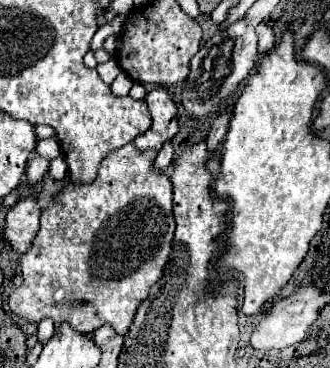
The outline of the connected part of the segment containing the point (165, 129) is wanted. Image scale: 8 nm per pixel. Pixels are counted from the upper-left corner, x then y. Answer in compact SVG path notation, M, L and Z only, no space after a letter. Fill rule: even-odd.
M153 89L145 97L145 101L149 105L153 125L145 135L137 137L133 145L137 147L137 151L159 151L167 141L173 141L179 131L177 107L167 89Z

